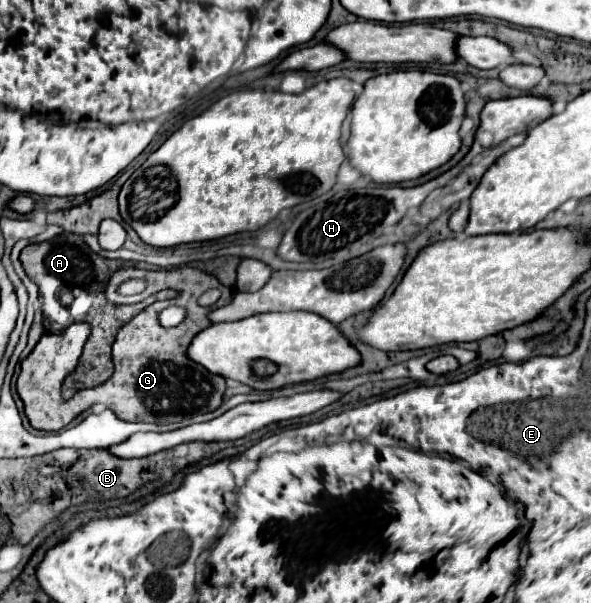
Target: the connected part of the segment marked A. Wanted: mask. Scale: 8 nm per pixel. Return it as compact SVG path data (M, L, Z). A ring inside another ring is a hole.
M62 233L52 241L28 245L20 253L20 263L22 263L24 271L26 271L26 275L30 277L30 281L34 281L38 285L38 295L40 295L40 303L42 303L42 311L44 311L44 329L48 333L60 333L60 331L64 331L66 327L70 327L72 323L78 323L78 321L84 321L84 323L90 325L90 337L84 343L78 367L74 369L74 373L70 373L64 379L64 385L62 385L62 395L66 399L70 399L80 389L100 385L102 381L106 381L112 375L112 359L110 359L112 343L114 343L116 331L126 321L130 321L132 317L155 301L171 299L178 295L177 290L167 289L149 296L147 300L144 300L144 303L112 305L106 299L104 291L102 291L102 281L104 281L104 289L106 289L108 277L118 267L120 269L128 267L128 263L102 259L100 255L92 253L90 247L88 247L88 261L86 261L86 243L82 241L80 235L74 235L74 233ZM64 287L70 289L70 293L74 295L74 301L72 301L70 307L62 307L60 301L58 301L58 293Z

